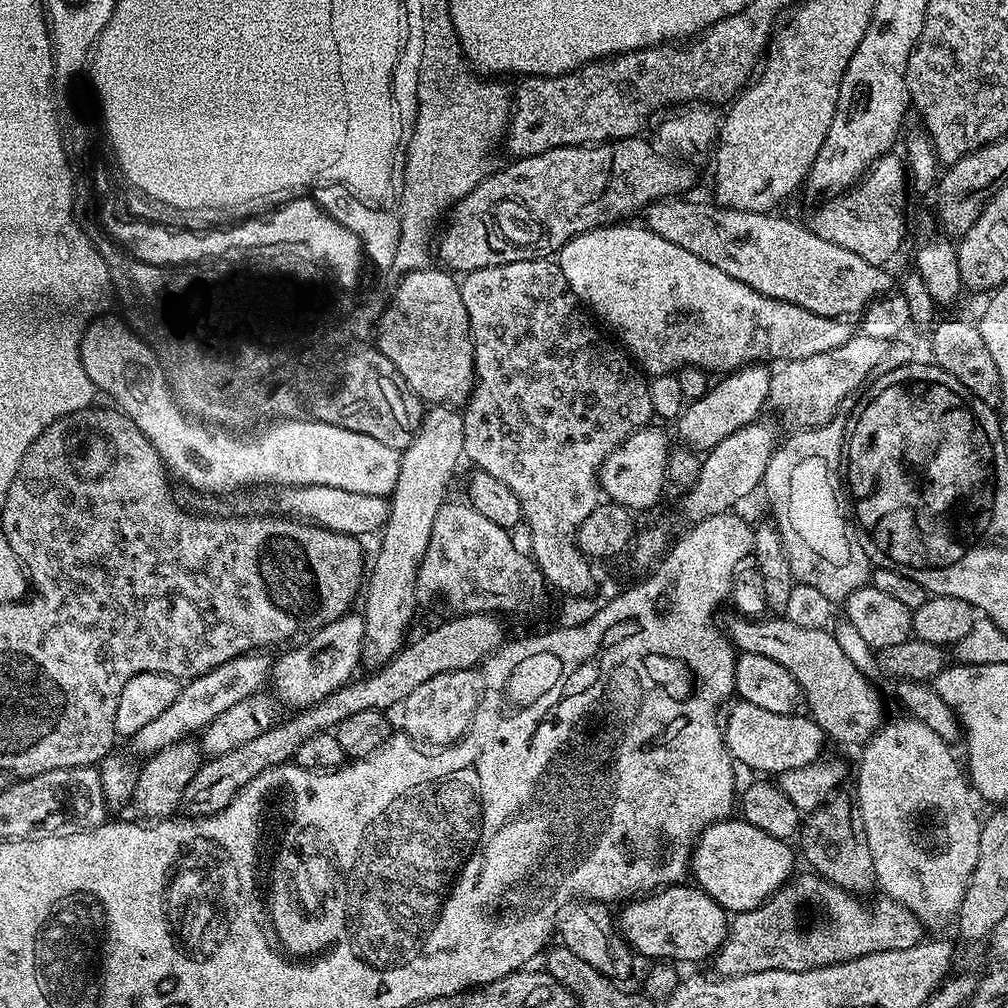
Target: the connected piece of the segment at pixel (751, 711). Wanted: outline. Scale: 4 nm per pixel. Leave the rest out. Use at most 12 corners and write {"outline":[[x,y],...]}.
{"outline":[[737,699],[722,724],[737,765],[779,774],[821,759],[811,715]]}

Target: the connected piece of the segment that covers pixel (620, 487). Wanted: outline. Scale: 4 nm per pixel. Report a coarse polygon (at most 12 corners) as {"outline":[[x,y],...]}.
{"outline":[[645,426],[599,470],[603,495],[629,511],[652,507],[672,449]]}

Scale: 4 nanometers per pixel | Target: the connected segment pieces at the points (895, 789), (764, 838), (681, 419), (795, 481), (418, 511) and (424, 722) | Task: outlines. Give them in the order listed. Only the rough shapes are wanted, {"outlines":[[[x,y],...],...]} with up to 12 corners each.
{"outlines":[[[907,715],[863,745],[879,891],[960,911],[982,820],[950,745]],[[743,818],[704,827],[690,876],[725,912],[754,910],[792,852]],[[771,369],[723,375],[677,417],[678,434],[707,452],[767,405]],[[847,415],[796,430],[762,485],[793,581],[870,580],[842,479]],[[432,406],[400,452],[362,592],[365,665],[416,612],[420,563],[464,454],[464,418]],[[472,670],[422,682],[402,705],[403,735],[451,746],[482,695]]]}

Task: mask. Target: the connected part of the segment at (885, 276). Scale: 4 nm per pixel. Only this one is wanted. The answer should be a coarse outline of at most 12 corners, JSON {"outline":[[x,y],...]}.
{"outline":[[656,200],[643,227],[762,296],[852,318],[894,276],[772,212]]}

